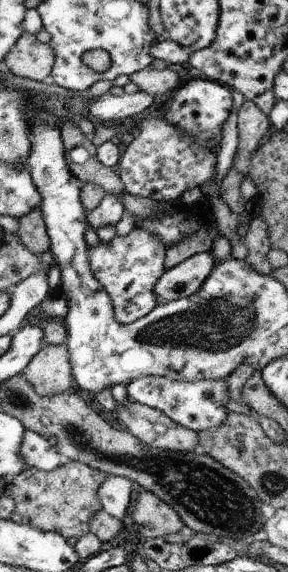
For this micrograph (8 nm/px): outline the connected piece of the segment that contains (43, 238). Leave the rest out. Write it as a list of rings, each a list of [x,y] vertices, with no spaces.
[[[38,206],[17,219],[16,234],[22,245],[34,256],[49,249],[49,238]]]

